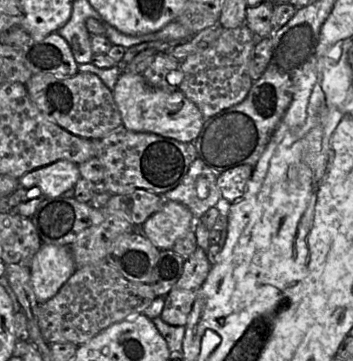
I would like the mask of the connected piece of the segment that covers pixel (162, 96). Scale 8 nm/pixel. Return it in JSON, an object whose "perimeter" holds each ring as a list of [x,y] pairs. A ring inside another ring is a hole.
{"perimeter":[[[122,72],[112,90],[122,125],[134,132],[147,132],[179,142],[194,142],[205,119],[199,108],[181,91],[167,92],[150,86],[142,74]]]}

